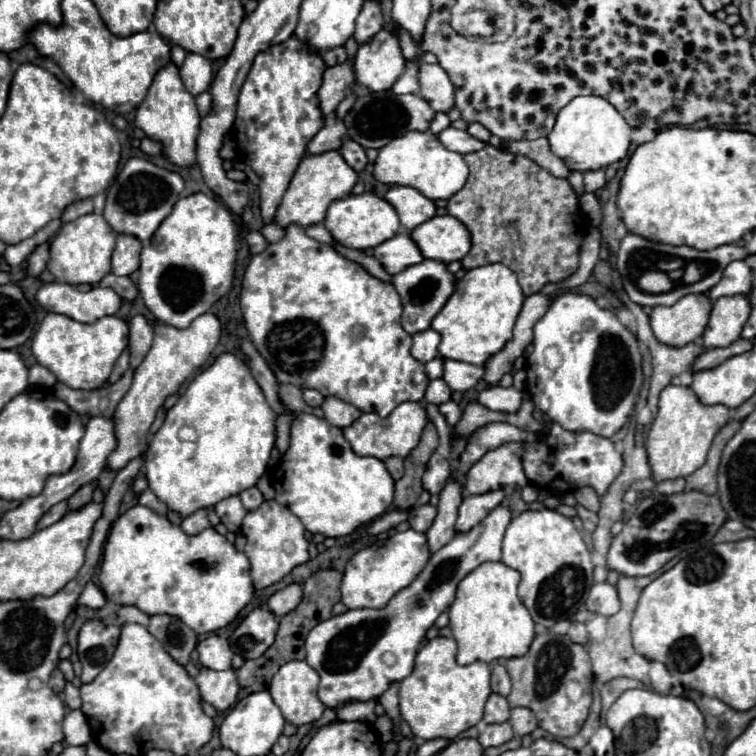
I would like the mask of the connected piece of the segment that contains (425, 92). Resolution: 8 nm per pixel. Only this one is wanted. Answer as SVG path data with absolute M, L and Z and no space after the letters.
M420 65L420 97L426 99L434 111L448 113L454 107L454 83L440 65Z

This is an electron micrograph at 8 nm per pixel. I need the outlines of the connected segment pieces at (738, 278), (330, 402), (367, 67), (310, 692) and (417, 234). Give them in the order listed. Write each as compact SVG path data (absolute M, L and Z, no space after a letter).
M732 261L726 269L724 275L720 279L718 285L714 285L708 293L708 297L712 301L716 301L718 297L734 297L734 295L748 295L752 289L752 281L754 275L750 271L750 267L744 261Z
M326 397L322 403L322 411L326 415L326 421L334 427L340 427L340 429L350 427L362 415L362 411L358 407L346 403L338 397Z
M382 29L358 49L354 71L360 85L370 91L386 91L402 75L404 63L398 31Z
M290 661L280 667L270 683L270 695L284 719L292 725L314 723L322 717L324 705L318 699L318 673L306 661Z
M452 215L432 217L410 233L426 259L442 263L460 261L472 247L468 227Z

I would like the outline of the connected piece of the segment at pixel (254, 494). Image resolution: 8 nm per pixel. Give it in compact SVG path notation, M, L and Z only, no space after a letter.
M250 487L250 489L246 489L246 491L242 491L240 493L240 499L242 499L242 503L244 503L244 507L246 509L258 509L260 505L262 505L262 493L256 489L256 487Z

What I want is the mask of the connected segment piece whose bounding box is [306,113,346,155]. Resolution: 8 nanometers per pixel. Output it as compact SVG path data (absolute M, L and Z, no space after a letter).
M332 113L324 119L324 127L308 143L306 153L318 155L318 153L324 153L324 151L330 151L330 149L338 149L342 145L344 137L346 137L346 125L336 113Z

